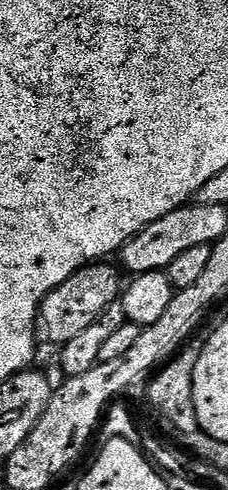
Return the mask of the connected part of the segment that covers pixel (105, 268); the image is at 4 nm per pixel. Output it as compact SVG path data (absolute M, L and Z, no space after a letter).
M111 262L86 264L84 268L65 278L61 286L57 286L46 296L39 308L37 321L37 332L42 339L44 336L49 343L56 346L73 342L77 334L89 330L89 326L93 326L93 322L97 322L97 318L101 318L101 314L105 314L105 310L109 310L109 306L120 299L121 272L114 263L112 264Z

